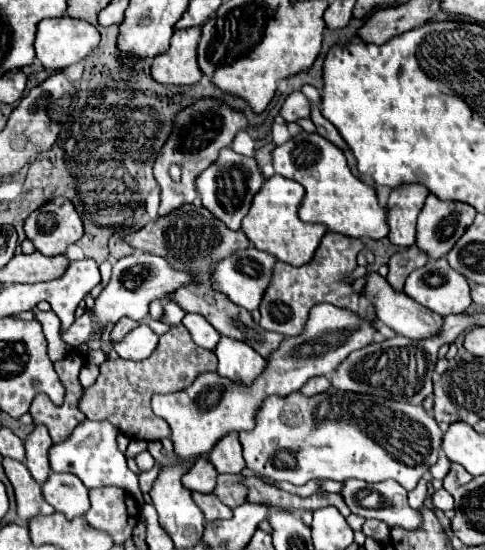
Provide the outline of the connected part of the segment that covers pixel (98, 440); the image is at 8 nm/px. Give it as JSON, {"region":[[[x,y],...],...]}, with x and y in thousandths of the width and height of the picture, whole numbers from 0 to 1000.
{"region":[[[171,764],[151,778],[151,785],[122,807],[109,807],[101,815],[101,844],[109,858],[142,858],[155,862],[179,887],[204,887],[204,884],[245,884],[274,898],[287,916],[295,916],[295,902],[287,895],[282,862],[274,862],[262,851],[262,836],[241,815],[237,793],[241,778],[229,767],[188,767]]]}

